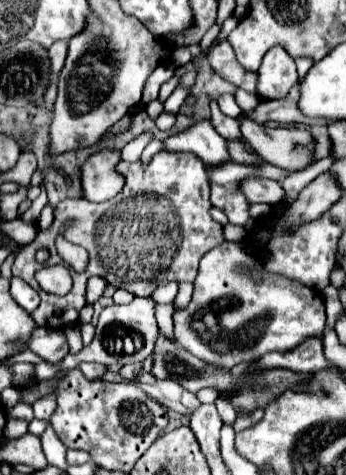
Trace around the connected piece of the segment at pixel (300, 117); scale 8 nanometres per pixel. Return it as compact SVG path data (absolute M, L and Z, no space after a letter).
M298 81L284 100L280 100L280 102L262 102L248 116L252 120L258 120L260 124L264 124L268 120L282 122L282 124L294 122L294 124L306 124L306 126L328 126L330 124L324 118L304 118L304 114L298 110L299 97Z

